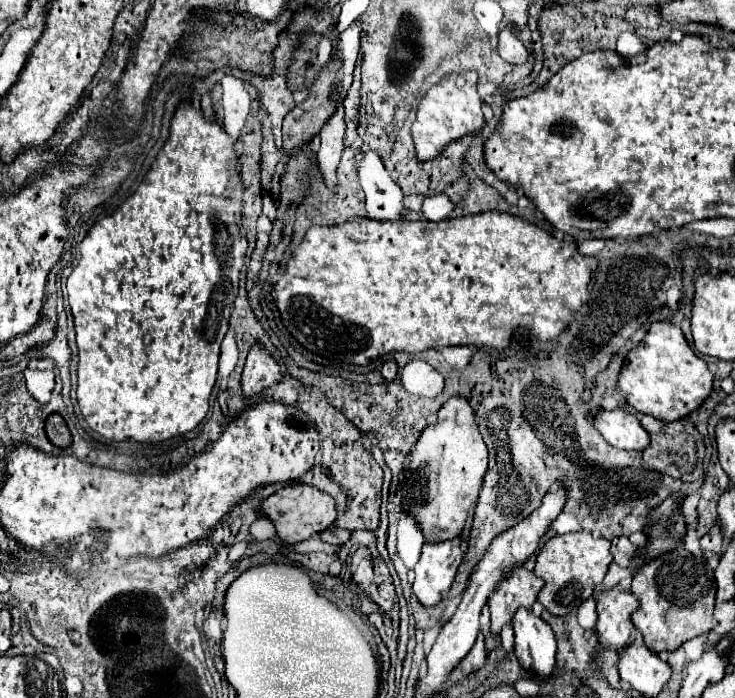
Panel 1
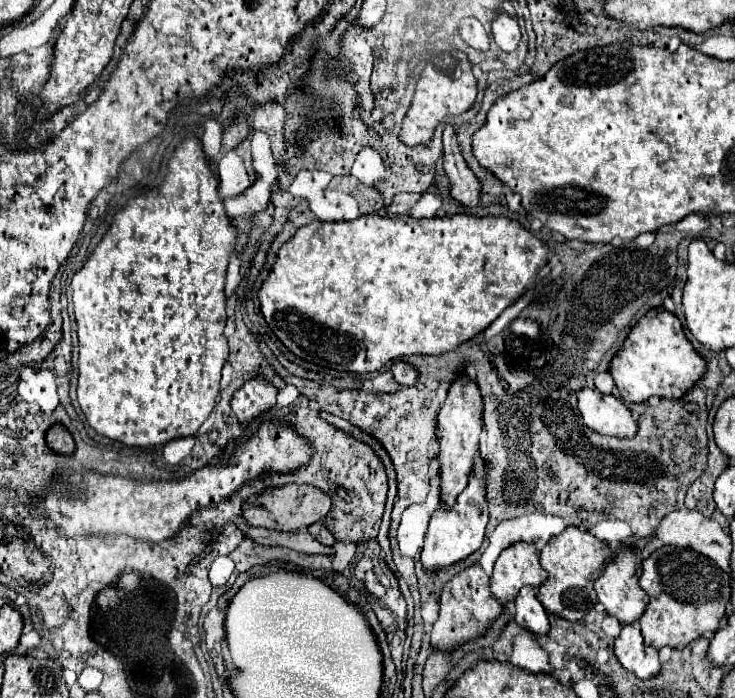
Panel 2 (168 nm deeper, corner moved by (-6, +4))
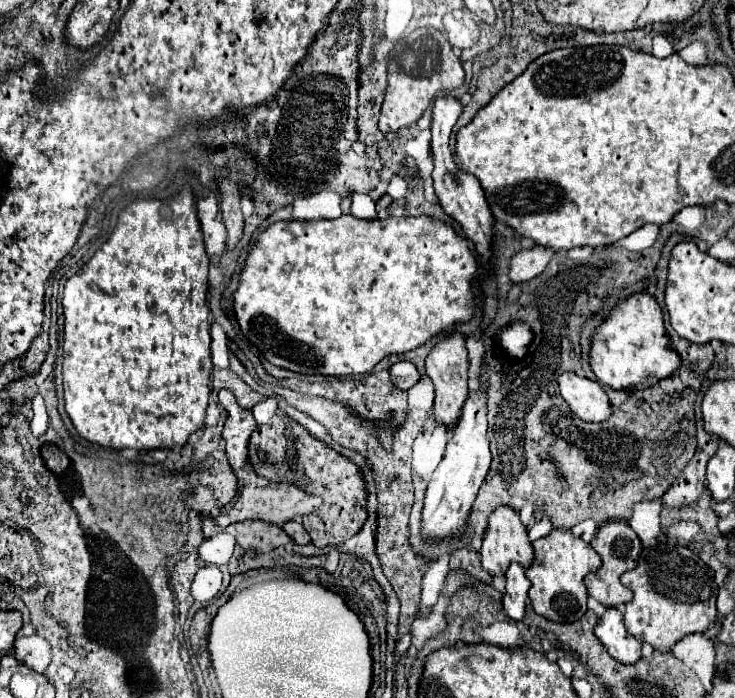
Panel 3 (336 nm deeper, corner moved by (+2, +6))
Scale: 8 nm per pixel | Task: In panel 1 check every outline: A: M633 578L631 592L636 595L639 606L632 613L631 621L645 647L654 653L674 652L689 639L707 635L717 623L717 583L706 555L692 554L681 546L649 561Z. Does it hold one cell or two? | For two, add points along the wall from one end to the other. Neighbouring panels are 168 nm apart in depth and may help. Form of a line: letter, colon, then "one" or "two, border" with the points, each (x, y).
A: one

